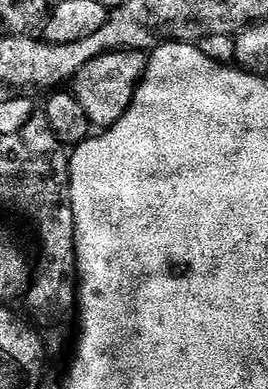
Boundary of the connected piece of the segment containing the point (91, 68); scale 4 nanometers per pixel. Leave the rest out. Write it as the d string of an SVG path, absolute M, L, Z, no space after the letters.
M108 51L105 55L94 57L77 75L72 78L70 90L75 95L78 105L86 109L93 128L107 129L113 127L136 98L136 88L148 68L148 55L142 51Z

